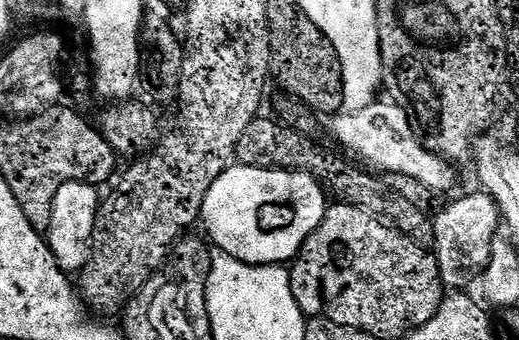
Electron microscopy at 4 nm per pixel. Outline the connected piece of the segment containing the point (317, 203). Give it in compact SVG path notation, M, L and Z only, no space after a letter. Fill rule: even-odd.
M231 165L226 171L220 173L216 181L212 182L212 187L208 191L204 199L202 214L200 218L201 226L206 226L205 234L208 236L209 242L223 255L231 255L236 261L247 263L253 267L272 267L275 265L286 265L297 256L298 252L302 250L306 243L306 238L318 228L320 221L326 215L328 206L328 195L321 183L314 177L314 175L306 171L289 171L287 169L271 169L269 167L244 167L241 165Z

